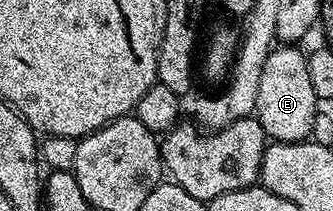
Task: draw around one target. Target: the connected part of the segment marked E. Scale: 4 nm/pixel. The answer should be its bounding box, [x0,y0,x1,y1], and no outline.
[254,46,317,142]

